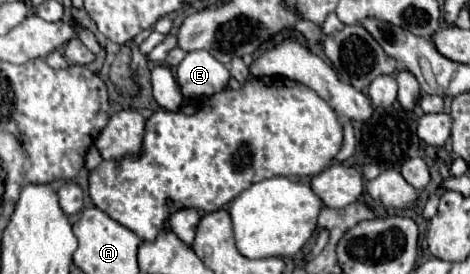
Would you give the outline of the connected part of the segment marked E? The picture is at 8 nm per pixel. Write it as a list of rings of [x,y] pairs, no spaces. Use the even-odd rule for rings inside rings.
[[[191,51],[177,67],[177,83],[185,97],[211,97],[227,89],[229,69],[207,51]]]

